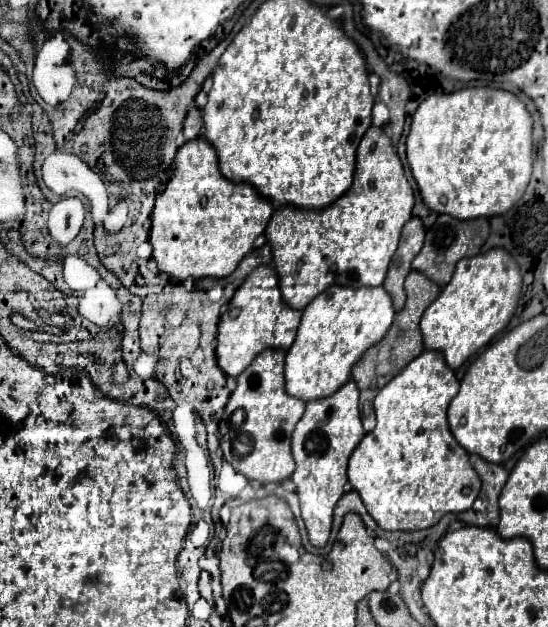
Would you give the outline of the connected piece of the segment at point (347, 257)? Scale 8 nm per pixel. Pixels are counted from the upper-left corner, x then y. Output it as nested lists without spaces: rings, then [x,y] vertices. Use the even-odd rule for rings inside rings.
[[[371,125],[357,149],[355,183],[347,193],[329,207],[315,211],[283,205],[267,225],[279,287],[285,287],[285,303],[293,309],[303,309],[333,283],[347,287],[381,285],[397,249],[401,229],[411,217],[413,203],[415,195],[391,137],[381,127]]]

